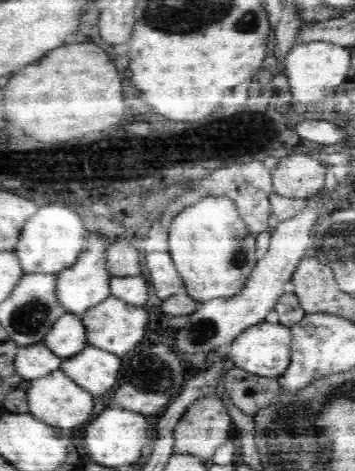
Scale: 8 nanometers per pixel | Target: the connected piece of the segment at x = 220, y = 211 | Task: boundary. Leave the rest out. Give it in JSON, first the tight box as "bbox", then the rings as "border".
{"bbox":[168,197,257,302],"border":[[[204,197],[199,203],[189,205],[179,217],[173,221],[168,231],[169,252],[173,263],[183,280],[185,290],[191,298],[206,302],[215,298],[236,296],[244,288],[254,265],[257,263],[257,234],[251,233],[249,226],[237,212],[237,206],[229,197]]]}

